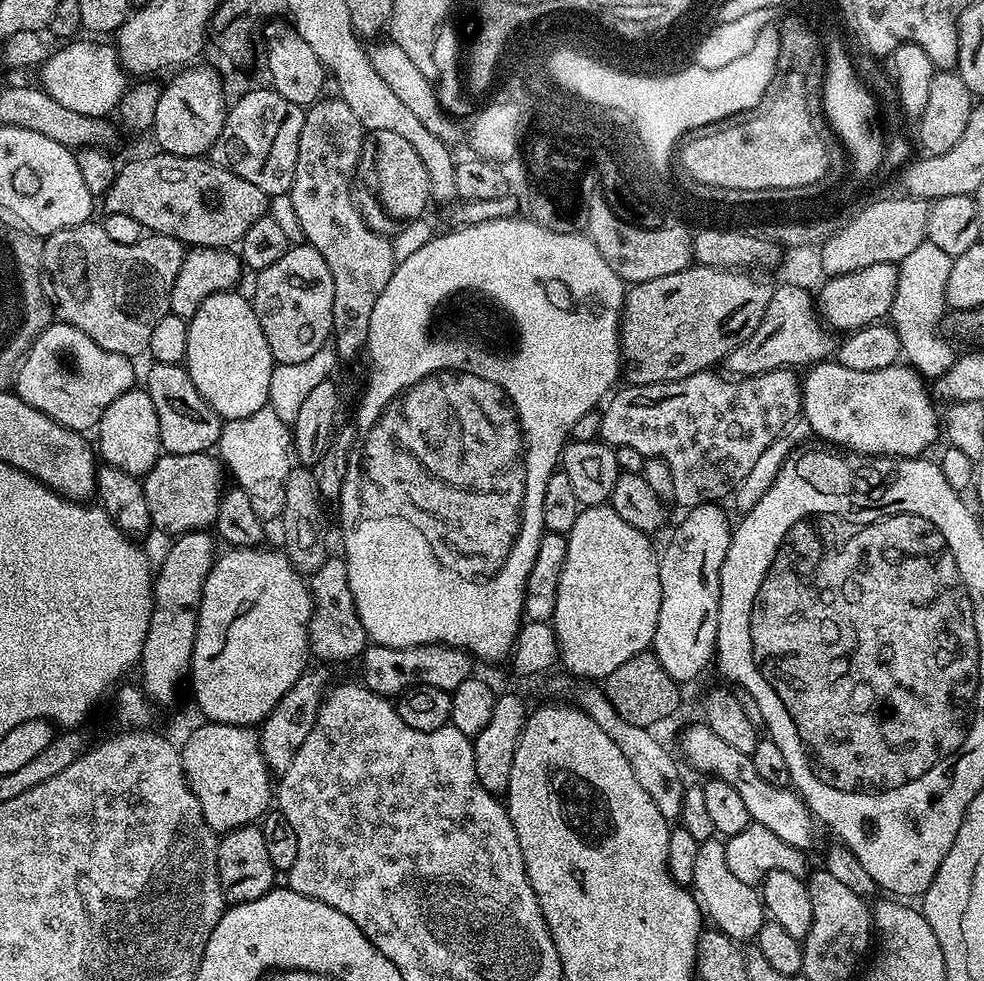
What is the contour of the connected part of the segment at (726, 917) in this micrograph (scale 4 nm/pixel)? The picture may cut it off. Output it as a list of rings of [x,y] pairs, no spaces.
[[[713,838],[701,844],[698,850],[698,859],[694,865],[694,878],[691,887],[702,905],[705,917],[712,919],[711,927],[715,931],[726,934],[737,942],[755,941],[756,935],[766,919],[766,909],[761,893],[755,887],[740,881],[726,866],[726,850],[724,840]]]

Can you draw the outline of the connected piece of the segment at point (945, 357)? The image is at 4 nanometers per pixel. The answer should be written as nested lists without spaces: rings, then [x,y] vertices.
[[[925,239],[923,244],[919,244],[910,254],[906,254],[906,258],[898,265],[898,288],[894,290],[890,323],[896,329],[900,345],[906,345],[907,363],[925,378],[938,378],[946,374],[946,370],[950,370],[950,366],[956,361],[958,352],[938,333],[927,332],[924,328],[918,329],[908,340],[908,300],[943,302],[946,298],[946,282],[950,280],[953,259],[953,256],[946,254],[946,250],[941,250],[934,246],[934,242]]]

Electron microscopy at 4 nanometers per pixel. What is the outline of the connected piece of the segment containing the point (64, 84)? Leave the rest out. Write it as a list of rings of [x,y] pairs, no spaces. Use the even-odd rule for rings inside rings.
[[[69,39],[59,45],[61,48],[41,66],[38,84],[54,102],[66,106],[66,110],[104,118],[109,115],[107,112],[115,113],[119,109],[120,99],[130,87],[130,76],[111,43],[80,39]]]

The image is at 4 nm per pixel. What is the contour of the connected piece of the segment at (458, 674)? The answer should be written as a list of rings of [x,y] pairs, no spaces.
[[[369,643],[362,653],[364,660],[364,687],[385,698],[395,698],[414,684],[438,686],[438,690],[452,693],[462,686],[474,674],[474,657],[472,653],[462,648],[446,646],[445,644],[423,644],[409,648],[391,648],[381,644]]]

